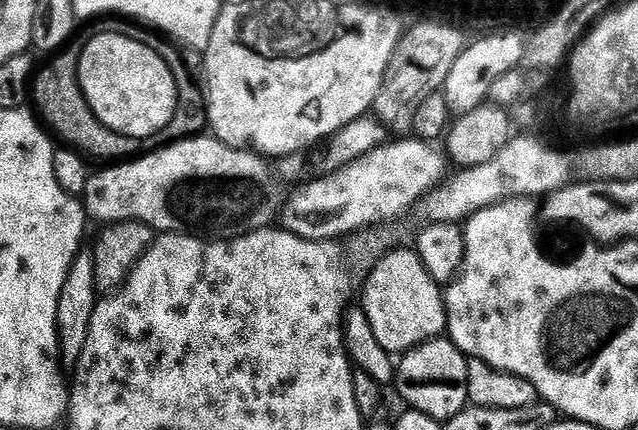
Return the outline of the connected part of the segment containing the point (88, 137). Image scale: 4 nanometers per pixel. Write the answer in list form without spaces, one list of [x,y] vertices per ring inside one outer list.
[[[74,39],[70,41],[66,48],[60,50],[50,60],[54,61],[42,73],[40,70],[34,76],[31,86],[32,104],[37,104],[38,110],[36,109],[36,112],[39,114],[40,120],[54,134],[57,132],[65,140],[62,142],[66,146],[76,149],[86,158],[94,159],[93,157],[98,157],[99,160],[105,161],[101,163],[117,163],[122,159],[132,158],[138,152],[138,150],[136,151],[137,145],[139,145],[138,138],[125,137],[122,133],[116,133],[107,128],[97,118],[95,111],[91,111],[91,107],[83,95],[77,72],[79,71],[79,59],[84,49],[84,40]]]

